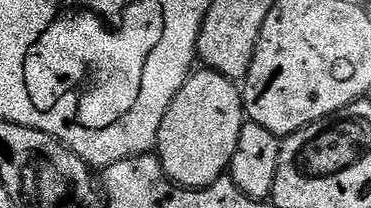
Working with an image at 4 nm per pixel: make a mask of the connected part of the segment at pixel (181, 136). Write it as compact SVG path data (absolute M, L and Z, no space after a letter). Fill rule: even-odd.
M203 68L202 73L198 72L191 72L176 99L172 99L164 115L164 123L160 123L156 146L156 156L163 171L175 185L181 185L183 189L207 189L224 176L230 168L232 155L236 155L236 143L240 143L240 131L244 124L244 106L239 86L231 78L210 69Z

